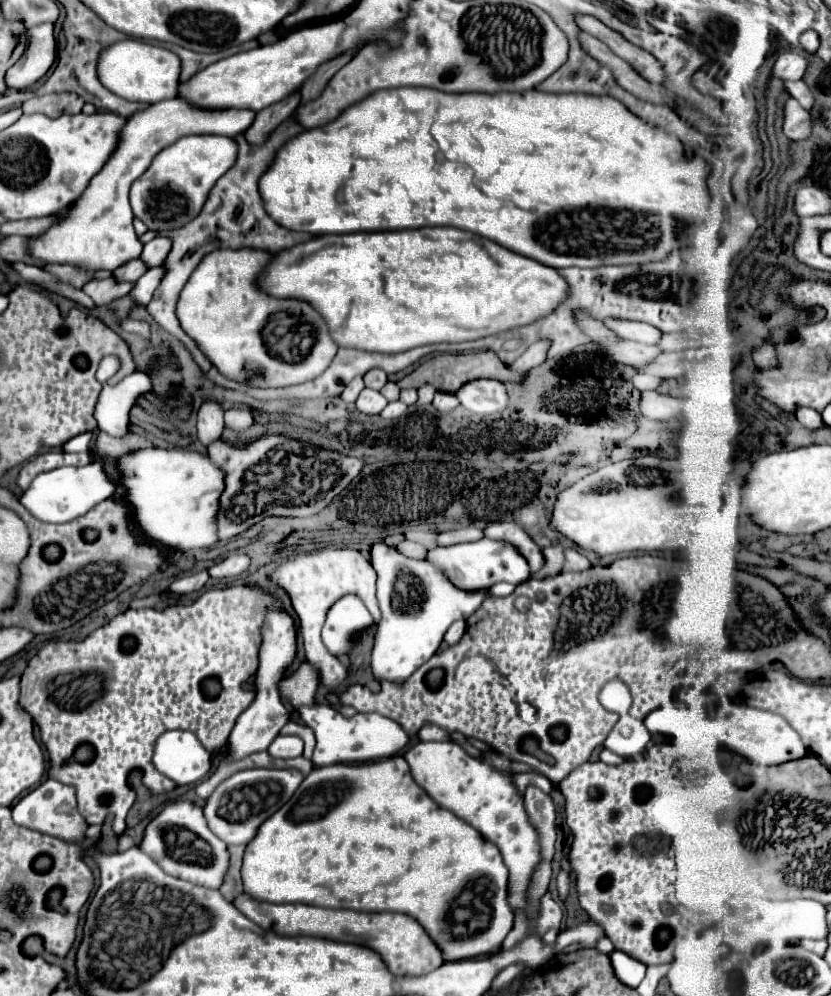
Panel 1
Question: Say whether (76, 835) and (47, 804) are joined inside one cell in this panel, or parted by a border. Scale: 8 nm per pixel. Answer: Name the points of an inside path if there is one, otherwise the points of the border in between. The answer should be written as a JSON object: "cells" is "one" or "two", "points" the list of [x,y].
{"cells":"one","points":[[58,822]]}

